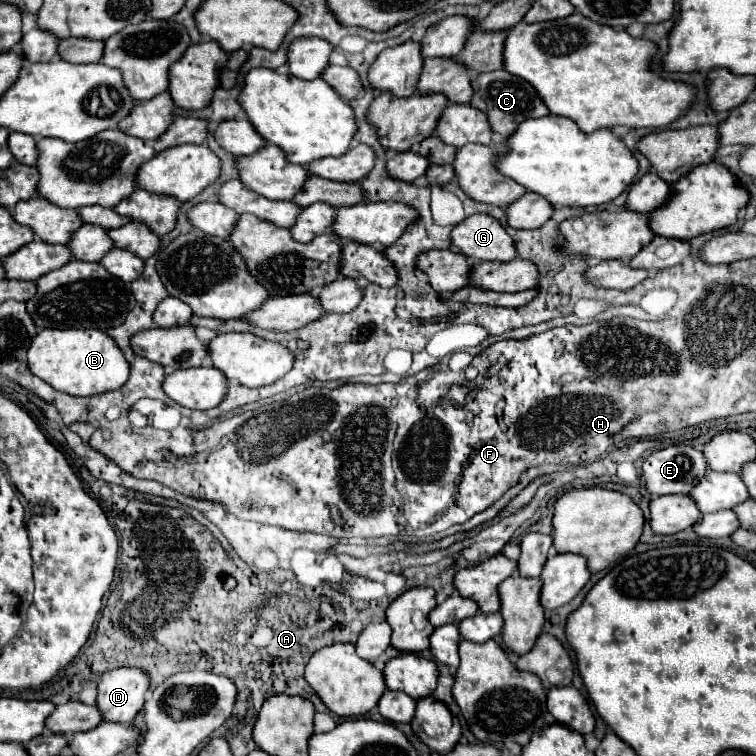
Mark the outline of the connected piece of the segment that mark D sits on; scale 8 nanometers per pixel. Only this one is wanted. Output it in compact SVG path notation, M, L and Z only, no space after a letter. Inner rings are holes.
M116 668L104 672L98 684L96 706L104 722L130 724L144 704L144 694L150 682L144 670Z

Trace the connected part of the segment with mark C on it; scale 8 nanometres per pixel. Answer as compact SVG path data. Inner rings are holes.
M496 70L496 72L474 76L472 106L480 108L482 112L488 114L492 130L496 134L500 134L504 140L516 132L520 122L524 122L528 118L538 118L538 116L550 114L548 106L544 106L544 102L540 98L540 94L536 94L536 88L530 82L518 80L514 74L510 76L506 70Z

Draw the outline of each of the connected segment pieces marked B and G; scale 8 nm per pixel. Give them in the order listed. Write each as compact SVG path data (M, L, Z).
M44 328L32 340L28 350L28 366L38 378L72 396L94 396L120 390L130 378L130 366L124 352L106 332L94 328Z
M490 214L464 218L452 230L452 244L468 258L510 262L516 258L516 246L506 228Z

